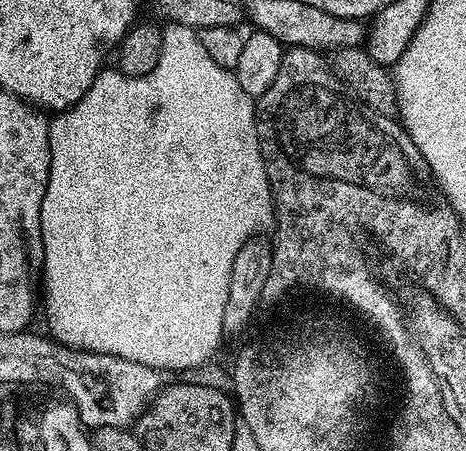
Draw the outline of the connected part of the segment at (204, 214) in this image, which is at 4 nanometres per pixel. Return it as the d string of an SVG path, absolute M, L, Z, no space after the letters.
M167 24L162 29L160 59L156 63L156 67L152 67L152 71L148 71L148 75L130 77L117 68L103 68L97 79L92 83L92 87L88 87L86 94L75 103L73 109L61 110L55 116L58 118L53 118L50 121L50 178L48 179L48 187L44 191L44 203L40 211L40 232L42 232L42 255L40 258L42 281L40 277L40 285L41 288L42 285L46 288L46 325L50 328L48 333L53 340L57 341L60 345L68 345L71 349L80 349L88 353L107 353L108 355L116 355L120 359L132 359L136 363L144 363L148 367L159 371L167 371L166 369L189 371L197 369L200 365L207 364L213 358L210 356L217 351L218 344L224 340L222 331L224 302L228 299L228 283L232 275L232 259L236 259L236 253L240 251L240 247L244 247L246 241L265 234L262 232L265 229L267 232L274 223L274 200L272 199L272 191L268 183L268 175L266 174L264 159L258 146L258 136L256 135L256 127L254 126L255 104L255 98L249 97L244 91L244 87L240 87L240 83L236 83L236 75L233 71L217 65L208 55L208 51L204 51L204 43L200 43L195 30L183 25Z

